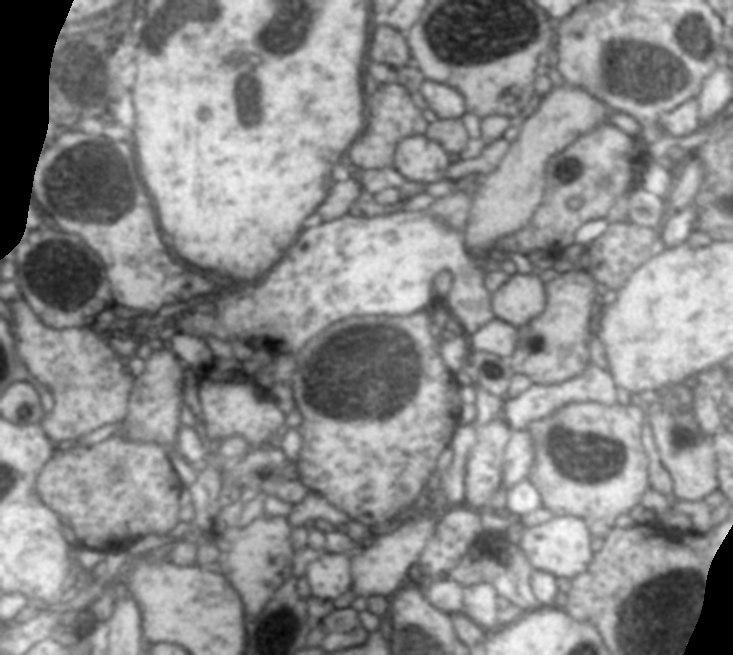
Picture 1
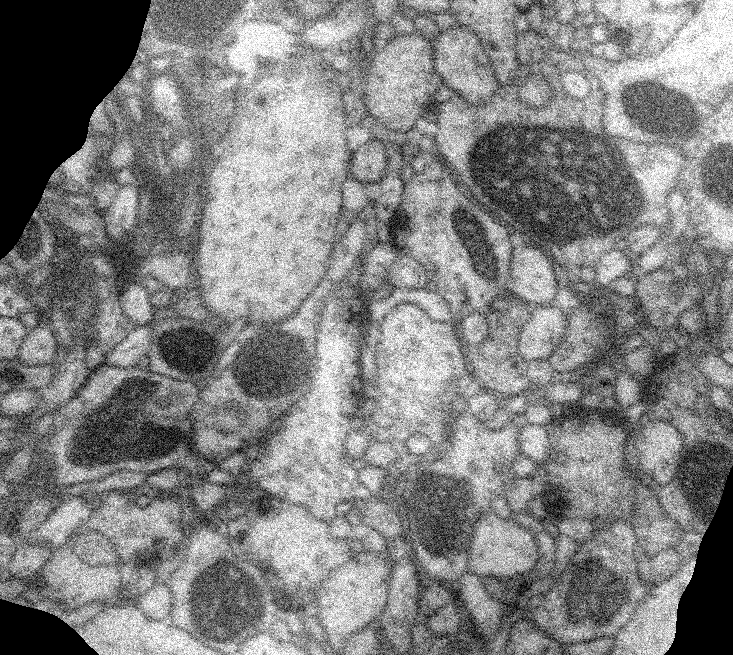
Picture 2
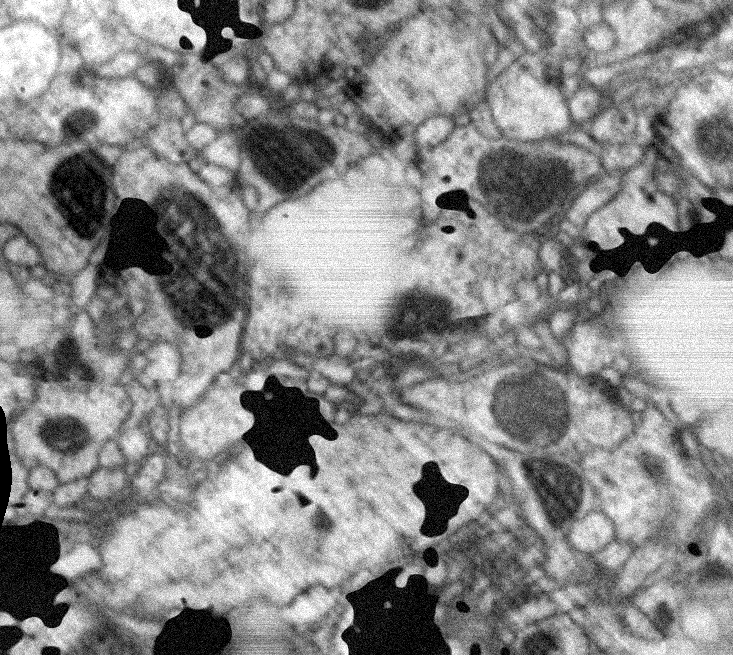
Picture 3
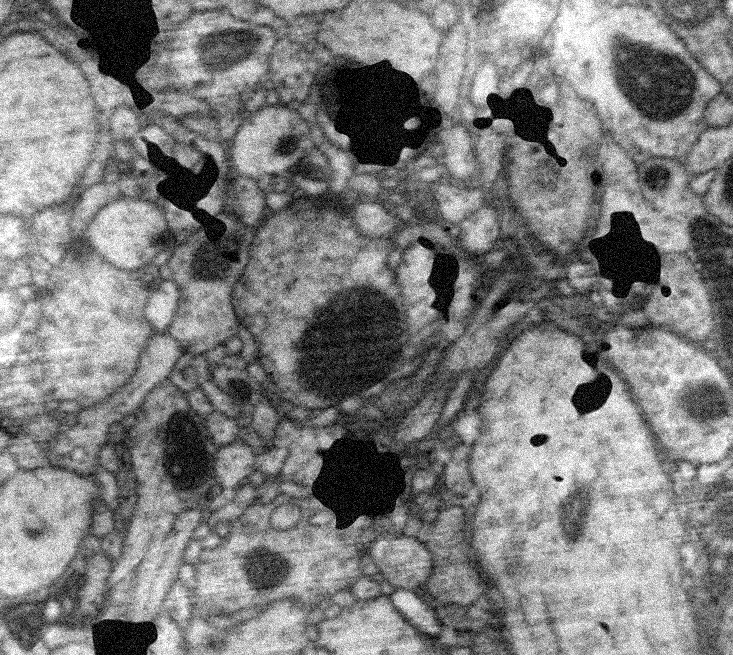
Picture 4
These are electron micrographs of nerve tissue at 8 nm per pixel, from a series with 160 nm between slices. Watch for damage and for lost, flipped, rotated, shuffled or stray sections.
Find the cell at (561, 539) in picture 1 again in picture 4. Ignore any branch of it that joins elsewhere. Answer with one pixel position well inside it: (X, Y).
(129, 234)

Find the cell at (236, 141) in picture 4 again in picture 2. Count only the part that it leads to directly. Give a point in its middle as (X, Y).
(351, 596)

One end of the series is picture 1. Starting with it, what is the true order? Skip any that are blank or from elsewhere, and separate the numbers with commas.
1, 4, 3, 2

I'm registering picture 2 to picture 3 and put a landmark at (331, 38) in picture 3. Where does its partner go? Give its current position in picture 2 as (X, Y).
(676, 414)

